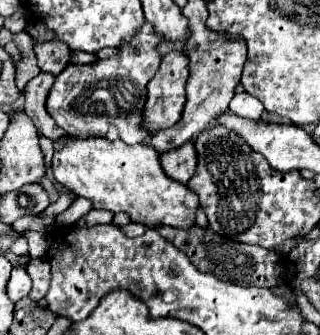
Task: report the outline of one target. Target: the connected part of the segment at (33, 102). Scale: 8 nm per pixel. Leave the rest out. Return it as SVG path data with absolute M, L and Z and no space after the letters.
M39 72L35 78L31 78L23 90L25 96L25 114L33 120L35 128L39 130L39 134L55 140L65 136L65 132L53 122L53 118L49 118L47 110L45 110L45 98L51 90L55 82L55 76L49 72Z

